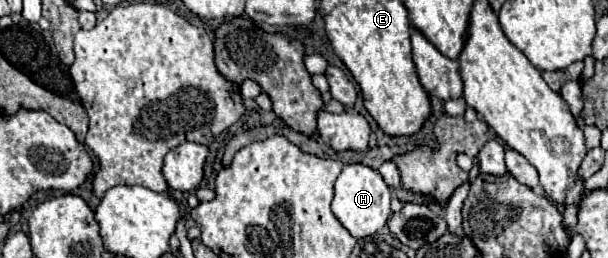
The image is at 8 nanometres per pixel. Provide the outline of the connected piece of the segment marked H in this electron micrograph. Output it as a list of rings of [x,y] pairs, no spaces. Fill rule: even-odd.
[[[344,165],[342,173],[336,179],[334,185],[334,199],[332,199],[332,213],[336,219],[350,231],[352,237],[362,239],[368,235],[374,235],[380,231],[388,217],[390,217],[390,187],[384,183],[382,175],[368,167],[368,165]]]

